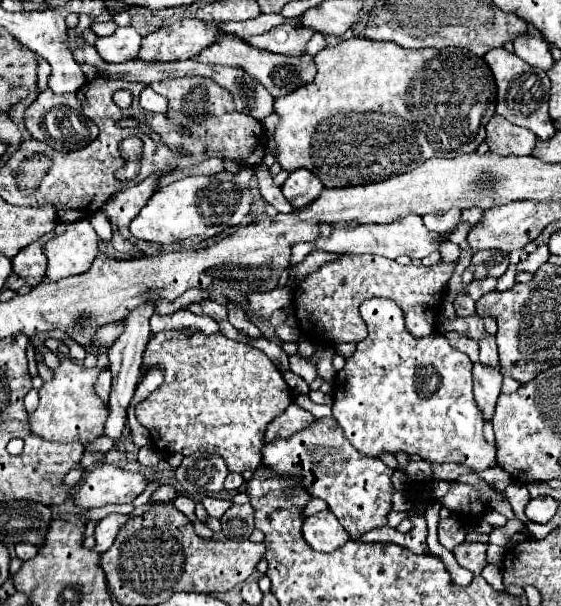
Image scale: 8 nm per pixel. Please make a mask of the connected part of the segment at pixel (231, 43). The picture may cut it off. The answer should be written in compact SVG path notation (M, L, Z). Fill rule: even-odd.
M225 35L225 39L219 39L217 43L213 43L213 47L201 51L195 59L201 63L219 63L219 65L229 65L229 67L241 67L255 81L259 81L273 97L283 97L287 93L291 93L293 89L311 83L317 75L313 57L307 53L303 53L301 57L289 57L289 55L261 51L261 49L249 47L243 39L237 39L235 35Z

